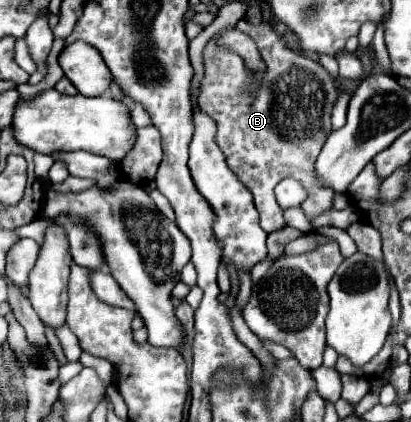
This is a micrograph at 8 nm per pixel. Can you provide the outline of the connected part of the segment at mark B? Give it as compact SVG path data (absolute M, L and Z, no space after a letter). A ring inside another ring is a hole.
M240 19L234 29L244 31L250 39L254 39L266 63L262 87L256 91L256 95L248 93L246 87L252 75L248 75L250 71L246 71L242 57L234 51L218 47L216 43L208 43L204 47L206 71L200 85L198 105L218 123L216 143L226 155L226 163L232 173L254 195L262 229L272 233L284 225L282 209L274 197L274 187L286 177L300 181L308 191L308 199L302 205L308 219L334 209L334 193L318 185L314 179L314 161L332 131L330 111L338 99L338 83L318 61L300 51L288 49L284 39L272 29L270 23L262 21L258 27L254 27Z

